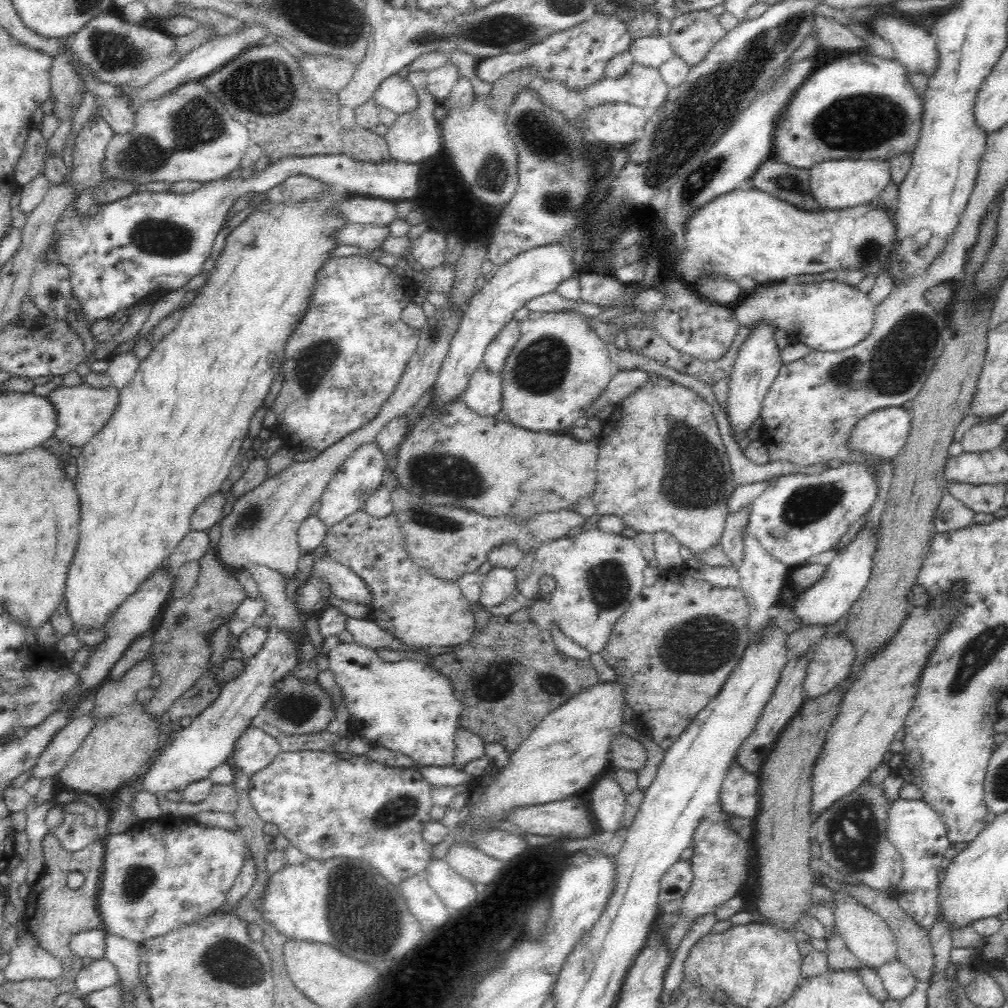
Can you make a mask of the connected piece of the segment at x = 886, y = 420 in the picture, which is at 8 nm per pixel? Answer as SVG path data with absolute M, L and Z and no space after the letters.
M890 406L876 410L856 422L848 447L884 461L891 461L906 446L911 422L912 415L904 407Z

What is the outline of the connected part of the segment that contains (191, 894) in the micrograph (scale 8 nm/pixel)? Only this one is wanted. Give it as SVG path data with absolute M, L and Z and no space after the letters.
M164 815L154 821L138 821L127 832L109 834L106 842L103 844L103 873L97 898L98 910L103 922L102 929L106 933L125 938L130 942L138 944L150 938L164 936L164 934L174 932L174 930L184 928L184 926L190 926L194 922L198 922L202 918L216 912L219 906L224 904L227 892L234 886L234 882L236 882L236 878L238 878L238 874L240 874L242 866L244 866L244 862L246 862L246 858L248 857L245 842L236 832L232 833L224 829L202 827L196 824L191 818L186 818L185 816L176 817L174 815Z

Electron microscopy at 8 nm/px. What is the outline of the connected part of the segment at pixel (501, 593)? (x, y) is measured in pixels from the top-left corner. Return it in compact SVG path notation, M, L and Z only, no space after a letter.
M492 567L487 574L482 575L481 597L478 603L487 607L498 606L517 590L516 584L516 573L513 568Z

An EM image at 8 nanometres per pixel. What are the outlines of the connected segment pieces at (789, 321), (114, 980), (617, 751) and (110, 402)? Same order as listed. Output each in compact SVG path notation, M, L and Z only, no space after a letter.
M782 280L762 293L752 292L732 311L740 327L759 320L768 321L777 329L785 330L792 344L802 342L814 351L836 352L856 346L870 334L875 321L874 310L868 295L856 286L834 281L793 284Z
M106 958L94 960L86 966L76 978L76 991L83 996L102 988L116 985L119 982L117 969Z
M620 733L612 742L609 761L611 766L623 768L628 772L639 772L648 761L648 750L638 740Z
M88 384L75 387L60 385L52 390L48 395L48 400L52 403L57 414L57 425L53 432L53 437L60 443L68 444L70 447L80 448L90 442L90 439L110 420L117 402L119 401L117 388L92 388Z

